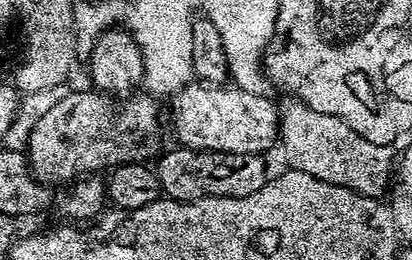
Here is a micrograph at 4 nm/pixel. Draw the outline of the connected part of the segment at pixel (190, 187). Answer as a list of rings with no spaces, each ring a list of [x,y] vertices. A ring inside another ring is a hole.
[[[176,149],[168,154],[160,153],[153,166],[160,191],[174,202],[249,196],[249,192],[257,192],[257,188],[261,188],[269,177],[267,158],[262,154],[233,155],[221,151]]]

